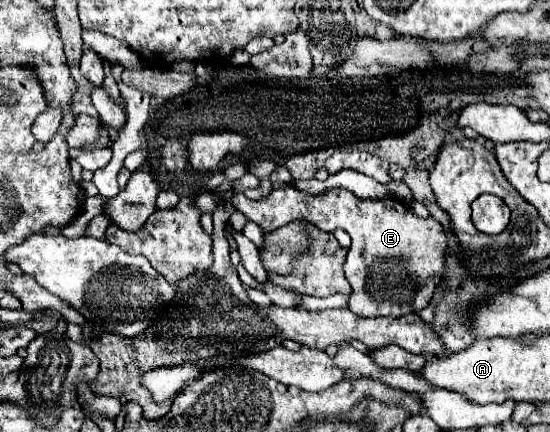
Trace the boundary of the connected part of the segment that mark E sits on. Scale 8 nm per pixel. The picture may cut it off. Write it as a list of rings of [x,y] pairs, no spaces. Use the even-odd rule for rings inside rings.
[[[282,186],[272,190],[264,200],[248,200],[244,194],[236,194],[232,204],[264,232],[274,232],[292,220],[308,220],[324,232],[334,232],[338,228],[346,230],[352,238],[344,264],[346,278],[352,286],[348,308],[364,318],[400,318],[410,312],[420,312],[430,304],[430,298],[446,272],[448,238],[442,224],[430,216],[416,216],[394,196],[364,200],[344,188],[332,188],[326,194],[310,196],[296,186]],[[382,294],[394,294],[394,300],[386,300]]]

